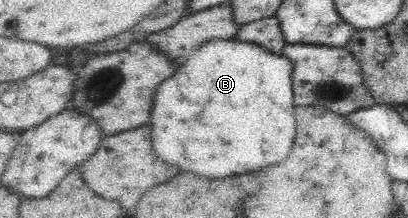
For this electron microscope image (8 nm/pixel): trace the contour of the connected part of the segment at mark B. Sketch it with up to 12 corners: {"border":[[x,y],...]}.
{"border":[[204,43],[157,89],[155,155],[207,179],[283,161],[288,57]]}

